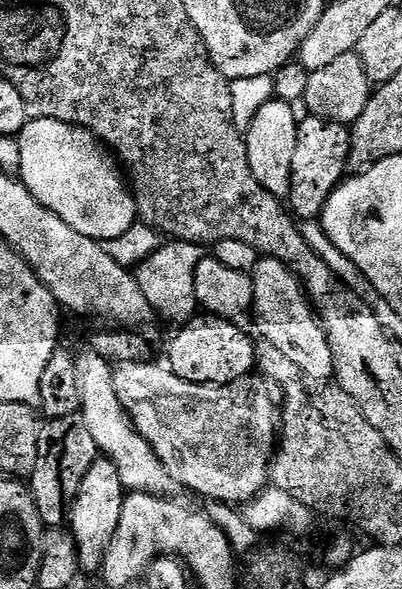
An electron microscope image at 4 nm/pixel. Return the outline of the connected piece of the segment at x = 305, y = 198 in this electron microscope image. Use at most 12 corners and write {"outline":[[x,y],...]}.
{"outline":[[301,117],[290,192],[297,219],[319,219],[349,169],[345,123]]}

